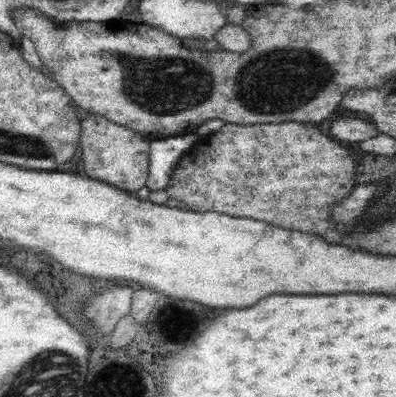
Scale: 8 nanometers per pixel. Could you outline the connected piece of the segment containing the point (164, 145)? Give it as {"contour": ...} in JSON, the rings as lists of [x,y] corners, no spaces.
{"contour":[[[191,132],[150,142],[148,180],[146,181],[150,191],[165,190],[168,187],[173,168],[201,137],[196,132]]]}

